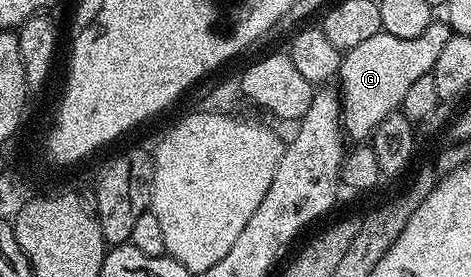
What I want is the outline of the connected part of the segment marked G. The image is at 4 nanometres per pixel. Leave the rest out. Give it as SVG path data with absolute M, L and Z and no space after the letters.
M435 19L425 31L421 31L421 35L417 35L417 39L397 39L397 35L380 31L373 35L373 39L365 39L365 43L357 43L357 47L346 50L337 74L344 134L350 140L352 137L352 142L366 142L378 125L402 106L409 87L434 70L437 55L441 55L452 36L450 27Z

